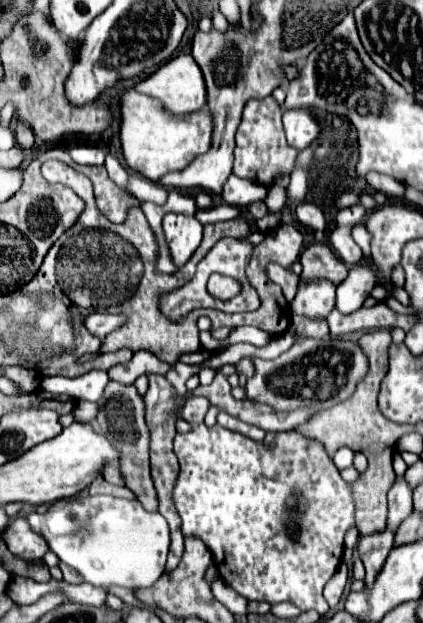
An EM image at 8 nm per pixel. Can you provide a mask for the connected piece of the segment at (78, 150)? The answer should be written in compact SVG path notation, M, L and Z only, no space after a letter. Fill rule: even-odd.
M73 147L69 149L69 155L73 157L73 161L83 165L103 165L105 161L105 151L101 151L99 147Z

